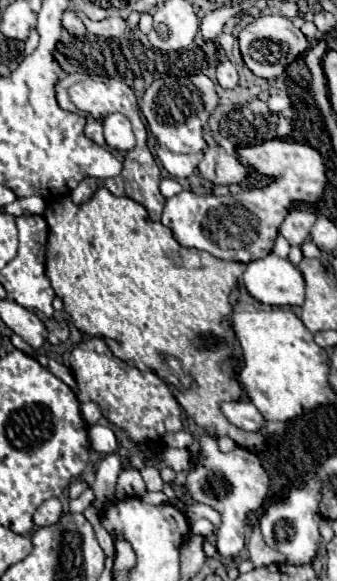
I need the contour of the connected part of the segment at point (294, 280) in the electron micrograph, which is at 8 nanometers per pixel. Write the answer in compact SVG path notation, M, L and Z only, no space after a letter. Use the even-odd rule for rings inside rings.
M267 254L263 260L255 260L247 264L247 270L243 274L245 288L253 298L257 298L263 304L271 306L301 306L305 298L305 282L297 266L293 266L287 258L279 258L277 254Z

